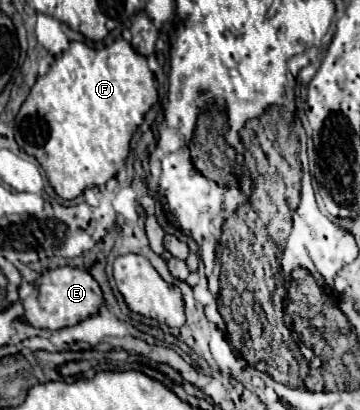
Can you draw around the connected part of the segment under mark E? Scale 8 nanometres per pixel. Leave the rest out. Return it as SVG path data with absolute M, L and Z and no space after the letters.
M77 267L49 269L37 277L33 287L35 287L35 291L31 293L31 297L21 301L23 319L31 327L51 329L51 331L63 329L63 327L79 323L85 317L95 315L99 311L99 307L103 305L103 295L101 295L97 281L87 271L81 271Z

